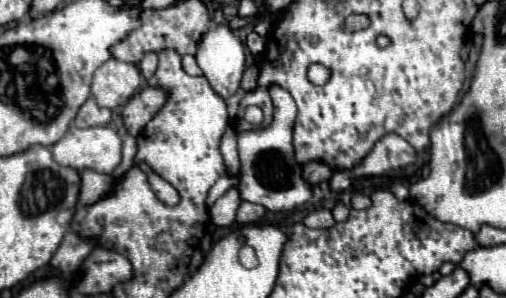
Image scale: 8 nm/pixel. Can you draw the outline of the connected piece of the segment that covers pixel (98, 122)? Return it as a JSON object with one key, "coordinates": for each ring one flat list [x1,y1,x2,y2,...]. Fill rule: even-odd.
{"coordinates":[[90,96,82,108,78,110,76,118,74,118,74,126,78,128,88,128,88,126,104,126,110,122,112,112,108,108,102,108,96,104,96,100]]}

